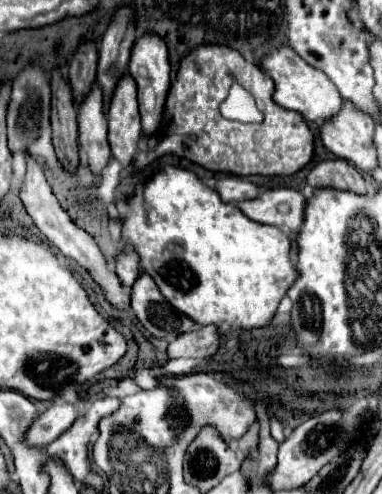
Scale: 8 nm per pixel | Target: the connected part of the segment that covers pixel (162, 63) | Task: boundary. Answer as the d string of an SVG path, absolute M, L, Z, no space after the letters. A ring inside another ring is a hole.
M147 33L135 41L135 45L131 49L131 59L129 59L129 73L135 77L137 87L139 87L141 123L143 123L145 133L149 135L161 123L161 111L163 111L163 103L167 99L167 91L169 91L169 83L171 83L171 77L169 77L171 67L169 67L169 59L167 59L167 45L159 35Z

